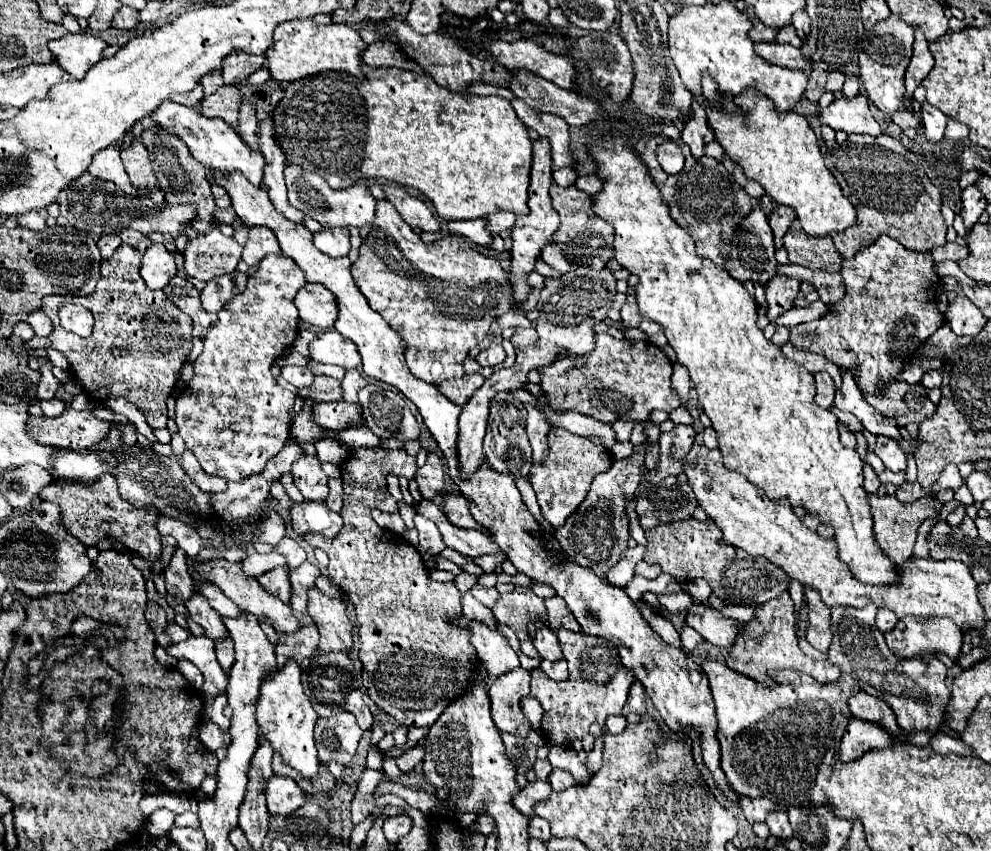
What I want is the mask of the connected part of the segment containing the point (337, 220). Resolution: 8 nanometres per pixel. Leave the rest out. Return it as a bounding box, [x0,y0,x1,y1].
[283,162,375,228]

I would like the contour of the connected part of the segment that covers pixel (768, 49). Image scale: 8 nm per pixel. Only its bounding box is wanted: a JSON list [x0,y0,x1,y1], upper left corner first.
[755,42,813,76]

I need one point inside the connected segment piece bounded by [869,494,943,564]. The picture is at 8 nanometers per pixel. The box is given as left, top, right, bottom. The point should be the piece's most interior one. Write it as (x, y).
(895, 523)

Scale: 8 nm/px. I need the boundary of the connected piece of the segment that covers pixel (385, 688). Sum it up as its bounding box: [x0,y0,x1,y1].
[303,448,479,726]

